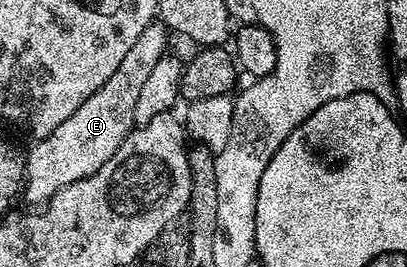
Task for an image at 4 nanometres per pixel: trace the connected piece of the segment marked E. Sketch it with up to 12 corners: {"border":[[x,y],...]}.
{"border":[[143,28],[119,68],[25,159],[44,204],[103,168],[135,126],[171,34]]}

